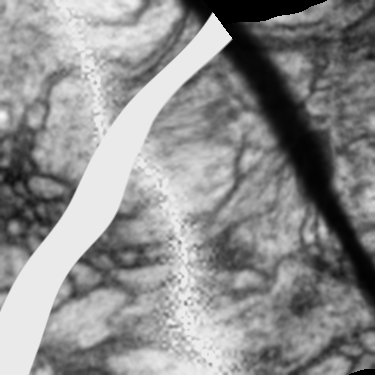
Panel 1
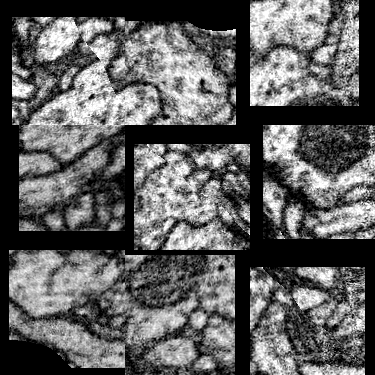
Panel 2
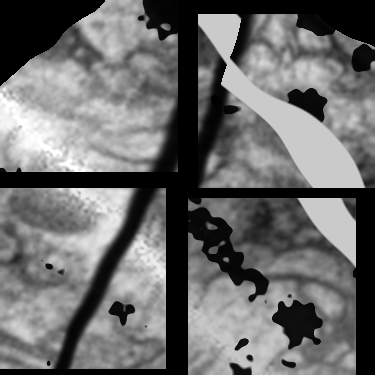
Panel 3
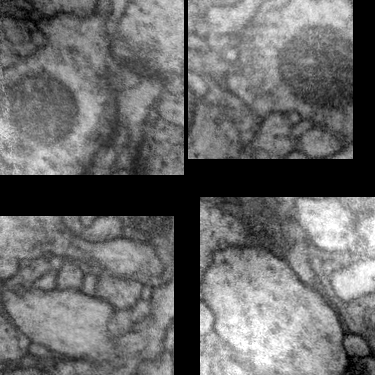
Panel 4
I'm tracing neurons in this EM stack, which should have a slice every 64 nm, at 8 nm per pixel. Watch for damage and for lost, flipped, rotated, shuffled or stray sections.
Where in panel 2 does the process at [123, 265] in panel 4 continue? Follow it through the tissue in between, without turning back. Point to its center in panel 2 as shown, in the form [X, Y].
[65, 183]

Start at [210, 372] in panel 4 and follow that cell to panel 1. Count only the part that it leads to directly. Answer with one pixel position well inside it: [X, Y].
[280, 232]

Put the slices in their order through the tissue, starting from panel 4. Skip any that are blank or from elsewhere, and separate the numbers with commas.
4, 2, 3, 1

